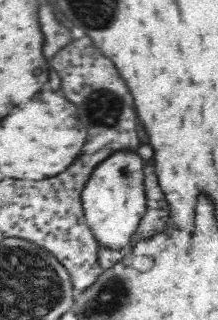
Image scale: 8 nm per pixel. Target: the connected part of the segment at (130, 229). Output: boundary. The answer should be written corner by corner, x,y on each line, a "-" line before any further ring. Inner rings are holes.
112,151
102,163
96,165
92,177
88,179
84,191
82,191
82,205
87,221
89,222
90,229
96,234
97,240
102,245
113,246
118,249
120,245
126,245
130,241
130,237
134,233
134,229
138,227
138,223
144,213
146,213
146,198
145,198
145,162
136,151

